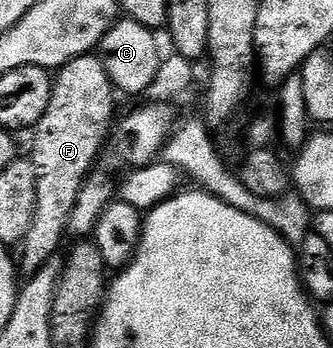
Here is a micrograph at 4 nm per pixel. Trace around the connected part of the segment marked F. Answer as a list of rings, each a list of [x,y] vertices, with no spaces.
[[[97,54],[81,55],[68,61],[62,67],[57,68],[53,80],[54,88],[52,97],[48,101],[48,109],[44,113],[44,117],[40,117],[38,124],[32,128],[32,135],[34,135],[32,162],[36,169],[34,224],[16,247],[16,267],[26,277],[34,275],[45,263],[51,262],[57,256],[54,254],[57,253],[62,238],[67,238],[70,218],[74,212],[76,201],[80,197],[82,184],[86,182],[86,176],[95,170],[94,162],[97,161],[101,151],[103,154],[108,143],[108,136],[112,131],[112,124],[116,119],[116,114],[114,115],[116,92],[104,69],[102,60]]]

